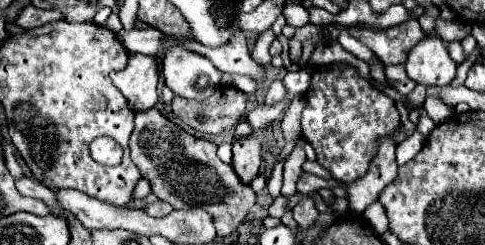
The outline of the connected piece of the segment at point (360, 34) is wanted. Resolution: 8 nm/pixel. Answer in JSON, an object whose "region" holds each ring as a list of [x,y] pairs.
{"region":[[[407,20],[385,30],[365,30],[351,26],[347,32],[371,48],[385,66],[405,63],[409,50],[423,38],[423,30],[417,20]]]}

